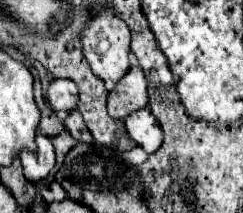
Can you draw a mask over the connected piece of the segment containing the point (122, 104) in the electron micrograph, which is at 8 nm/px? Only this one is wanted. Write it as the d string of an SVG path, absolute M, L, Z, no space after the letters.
M134 65L108 93L108 113L114 119L124 119L132 111L144 109L146 105L148 105L146 79L144 79L142 69Z

